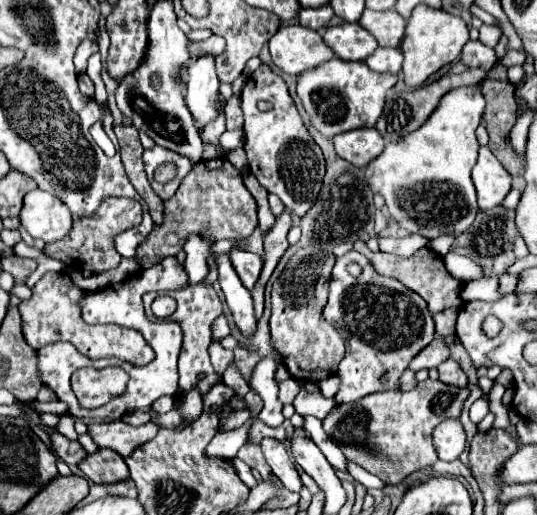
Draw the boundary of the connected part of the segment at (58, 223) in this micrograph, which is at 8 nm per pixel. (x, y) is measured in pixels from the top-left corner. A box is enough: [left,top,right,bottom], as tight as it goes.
[20,189,72,245]

